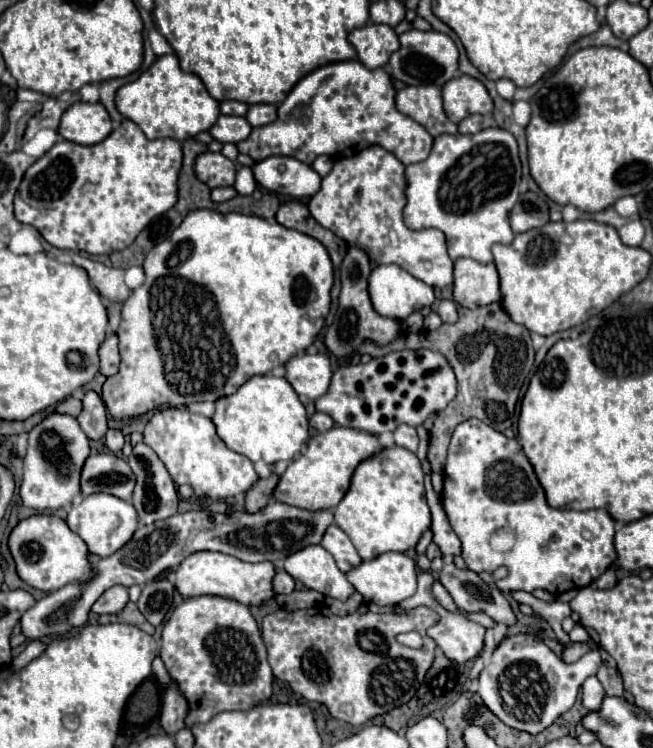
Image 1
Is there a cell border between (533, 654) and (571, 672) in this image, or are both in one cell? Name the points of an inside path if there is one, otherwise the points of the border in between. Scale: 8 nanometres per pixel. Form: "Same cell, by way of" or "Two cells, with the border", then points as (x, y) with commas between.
Same cell, by way of (552, 662)

